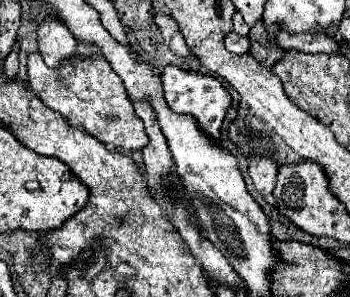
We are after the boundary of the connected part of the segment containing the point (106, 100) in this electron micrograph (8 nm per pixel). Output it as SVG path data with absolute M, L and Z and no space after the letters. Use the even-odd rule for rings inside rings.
M39 53L27 57L29 87L39 95L39 99L53 111L61 113L69 125L81 125L89 135L99 139L103 145L113 145L123 151L141 151L147 145L147 135L143 123L133 113L133 105L127 97L123 81L111 69L103 55L83 57L79 53L71 55L67 63L51 69L43 63Z

